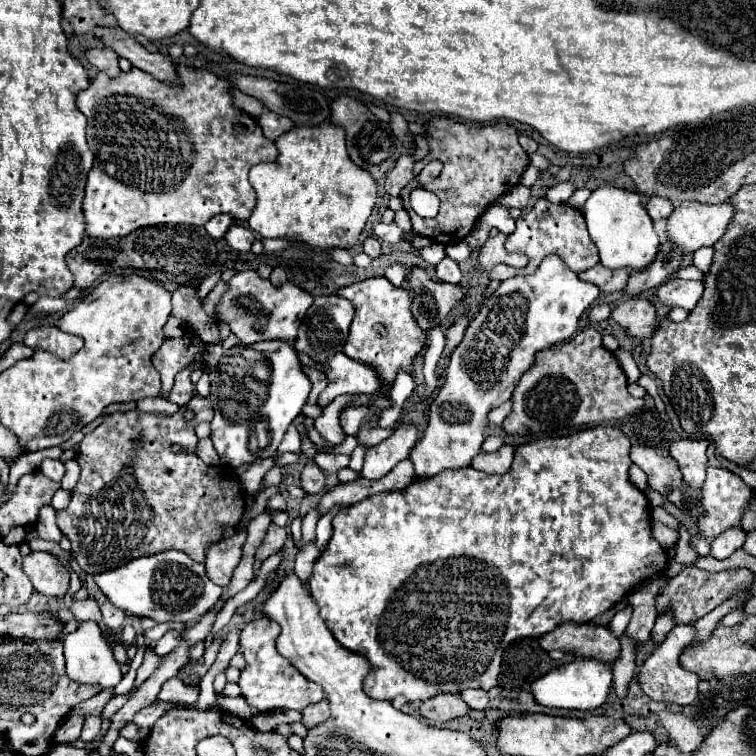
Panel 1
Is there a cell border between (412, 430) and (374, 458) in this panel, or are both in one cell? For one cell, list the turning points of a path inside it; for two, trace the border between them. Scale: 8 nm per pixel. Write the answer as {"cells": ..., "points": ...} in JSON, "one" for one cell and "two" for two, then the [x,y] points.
{"cells":"one","points":[[388,463]]}

